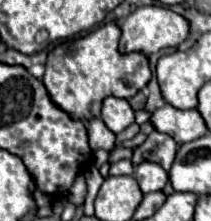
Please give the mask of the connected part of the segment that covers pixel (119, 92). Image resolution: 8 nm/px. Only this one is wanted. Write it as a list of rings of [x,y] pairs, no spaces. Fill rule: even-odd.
[[[111,22],[91,32],[91,36],[83,36],[77,40],[63,42],[49,52],[45,64],[43,84],[53,100],[53,104],[65,110],[73,120],[89,120],[101,116],[101,102],[109,96],[115,98],[133,98],[133,94],[141,92],[151,80],[149,62],[143,54],[133,52],[121,56],[117,50],[121,30]]]

